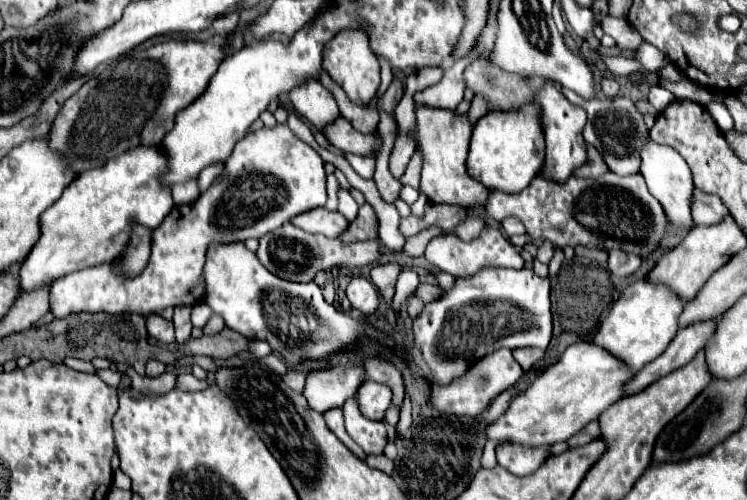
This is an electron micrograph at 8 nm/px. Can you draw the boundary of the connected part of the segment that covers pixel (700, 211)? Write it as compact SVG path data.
M693 191L693 223L695 225L713 225L729 215L727 207L717 195L709 195L703 191Z

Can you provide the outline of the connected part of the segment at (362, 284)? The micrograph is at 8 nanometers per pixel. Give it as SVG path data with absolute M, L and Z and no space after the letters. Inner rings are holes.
M353 277L347 285L347 299L353 309L359 309L363 315L371 315L379 309L381 297L377 287L363 277Z

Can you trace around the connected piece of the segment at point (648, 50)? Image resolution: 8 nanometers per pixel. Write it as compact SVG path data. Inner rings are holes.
M649 43L639 45L639 49L635 51L635 59L643 65L645 73L657 73L661 67L665 67L669 63L669 57Z

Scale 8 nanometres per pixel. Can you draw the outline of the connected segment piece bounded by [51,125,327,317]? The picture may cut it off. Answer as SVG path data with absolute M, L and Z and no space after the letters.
M277 125L275 129L259 129L255 133L247 133L233 149L231 157L227 159L225 171L213 181L213 185L203 191L191 205L177 205L173 211L165 217L165 221L151 231L151 255L149 263L137 277L123 277L115 273L113 263L103 263L97 267L81 269L75 273L69 273L57 283L51 285L51 313L55 317L67 317L69 313L79 311L103 311L103 313L139 313L143 317L151 313L159 313L167 307L179 307L179 305L199 305L205 297L205 279L203 279L203 265L205 255L211 243L235 243L245 241L249 237L261 239L269 231L275 231L283 223L287 223L291 217L325 207L327 201L327 175L323 169L323 159L319 153L297 139L287 125Z

